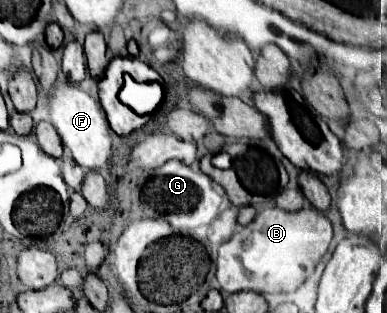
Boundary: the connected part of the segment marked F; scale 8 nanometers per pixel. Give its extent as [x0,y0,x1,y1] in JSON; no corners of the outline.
[49,73,111,173]

